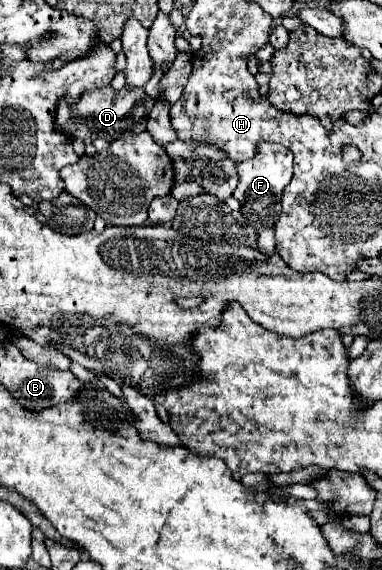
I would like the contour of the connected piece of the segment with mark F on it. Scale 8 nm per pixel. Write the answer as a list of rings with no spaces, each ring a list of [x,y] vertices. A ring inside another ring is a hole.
[[[260,142],[256,146],[256,154],[252,160],[238,162],[236,164],[240,182],[234,190],[234,196],[242,202],[242,214],[248,224],[252,224],[256,230],[262,226],[272,228],[280,216],[280,196],[282,190],[292,180],[292,152],[280,144]]]

